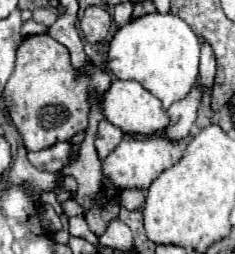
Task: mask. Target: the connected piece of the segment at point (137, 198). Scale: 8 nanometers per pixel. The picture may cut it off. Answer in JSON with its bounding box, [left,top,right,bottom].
[120,188,144,210]

